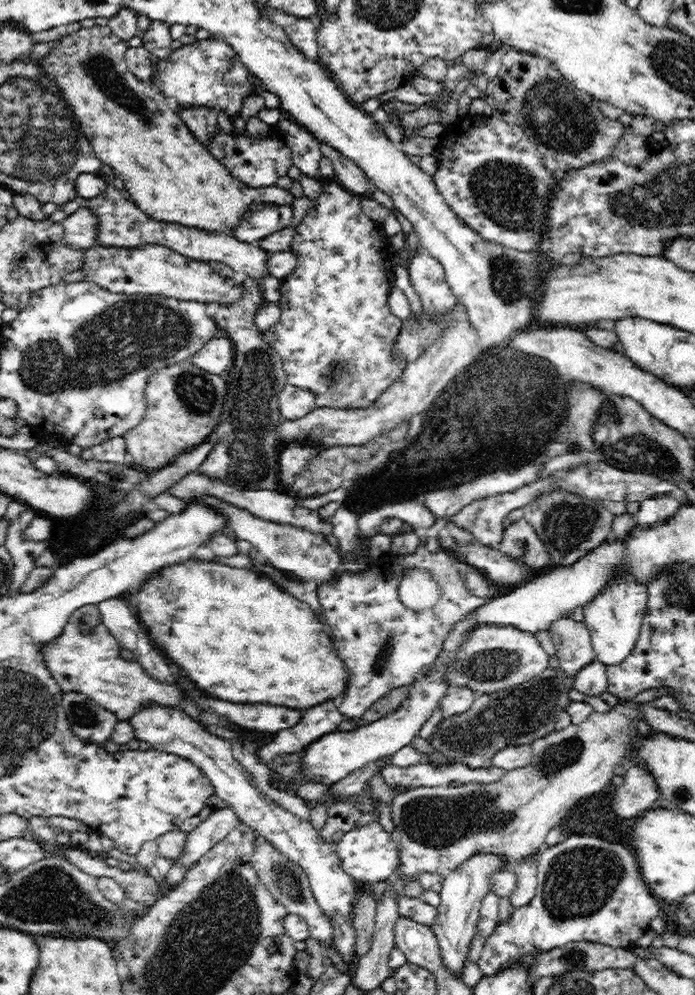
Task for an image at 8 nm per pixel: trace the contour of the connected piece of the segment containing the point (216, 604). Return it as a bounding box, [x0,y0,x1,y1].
[138,558,350,708]

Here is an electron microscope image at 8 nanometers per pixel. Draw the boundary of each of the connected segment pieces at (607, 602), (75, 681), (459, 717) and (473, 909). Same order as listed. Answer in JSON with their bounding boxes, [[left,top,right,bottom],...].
[[583,566,648,667],[41,605,183,721],[424,667,575,769],[431,853,507,978]]

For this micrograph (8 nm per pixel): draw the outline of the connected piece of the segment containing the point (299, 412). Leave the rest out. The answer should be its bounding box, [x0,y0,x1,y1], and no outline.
[279,384,317,420]

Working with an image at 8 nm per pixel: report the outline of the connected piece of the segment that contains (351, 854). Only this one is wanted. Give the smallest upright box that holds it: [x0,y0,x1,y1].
[335,820,400,885]

